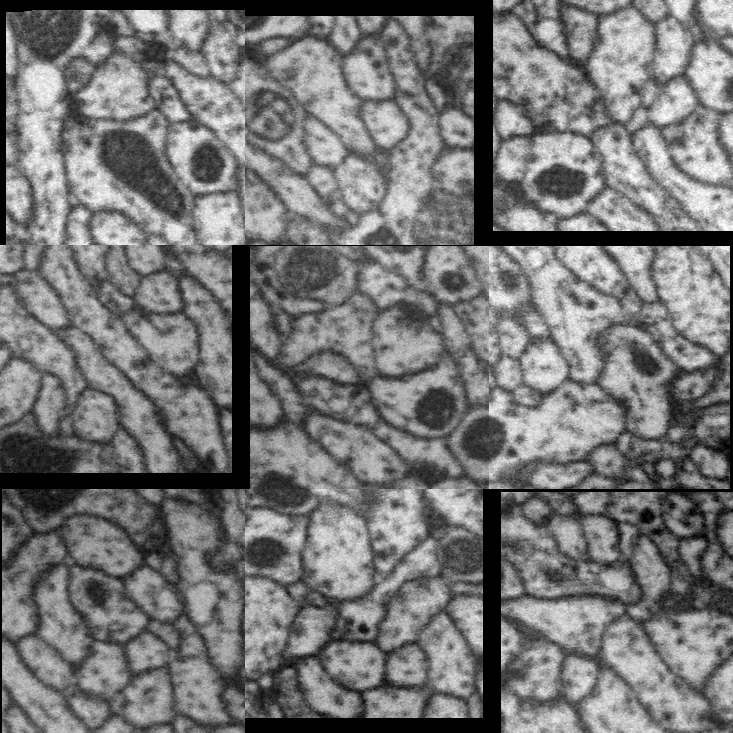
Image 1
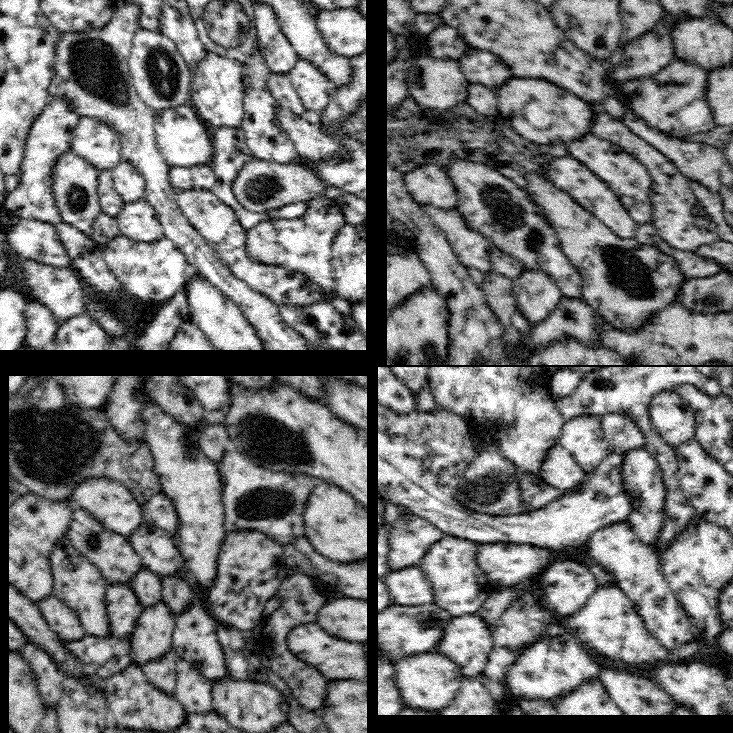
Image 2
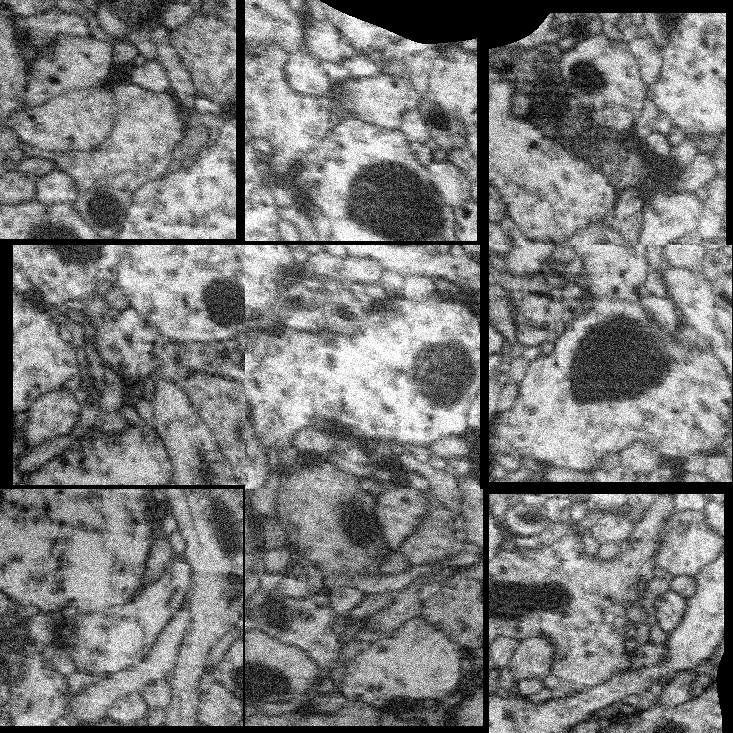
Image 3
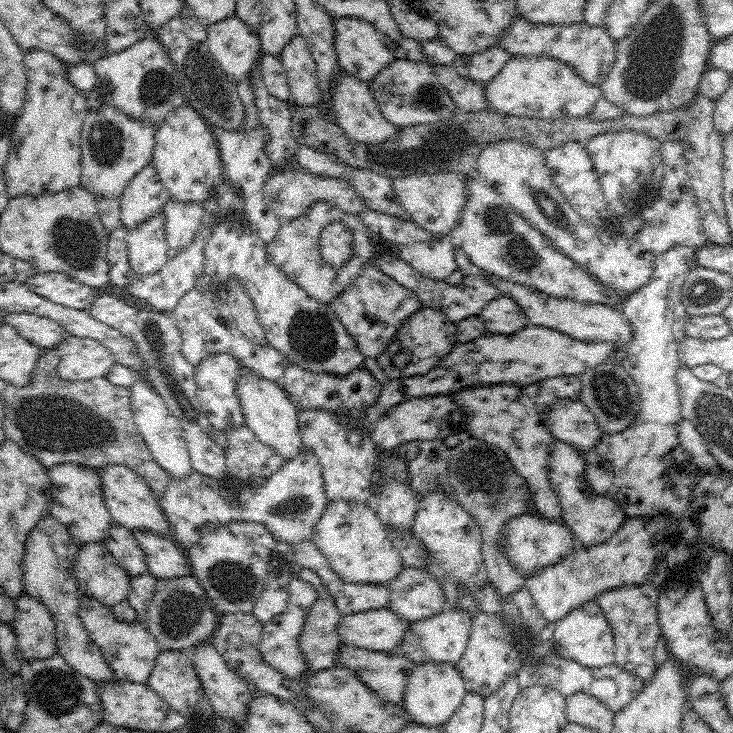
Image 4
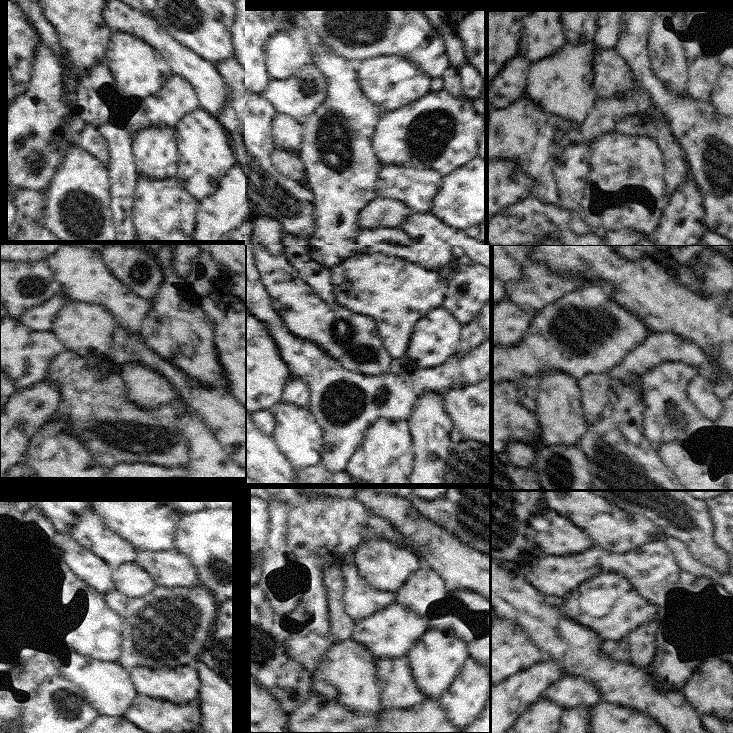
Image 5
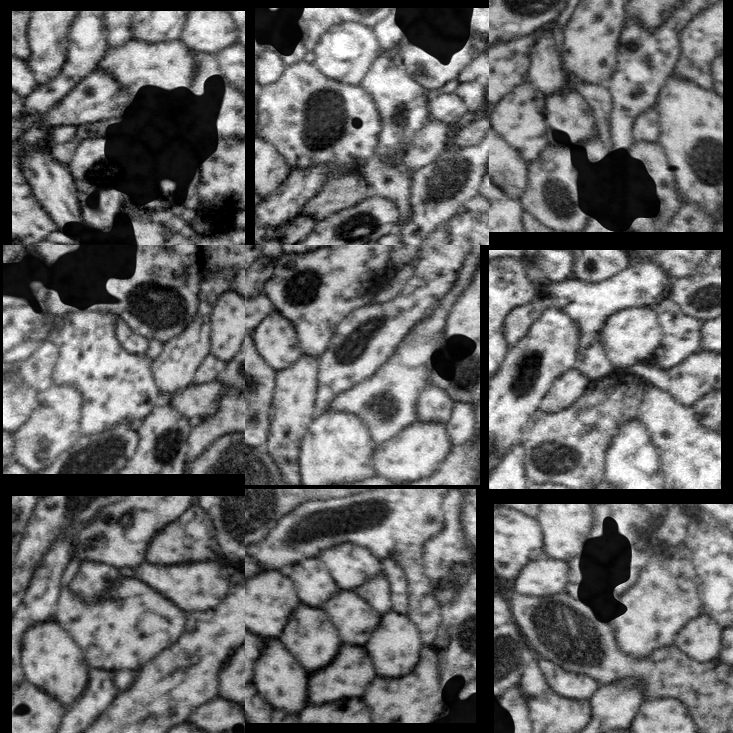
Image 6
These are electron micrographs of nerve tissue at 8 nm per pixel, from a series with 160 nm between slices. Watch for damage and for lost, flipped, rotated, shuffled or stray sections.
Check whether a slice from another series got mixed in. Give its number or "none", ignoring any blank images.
3

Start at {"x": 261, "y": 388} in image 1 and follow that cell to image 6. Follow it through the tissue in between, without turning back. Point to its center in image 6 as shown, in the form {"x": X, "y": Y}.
{"x": 417, "y": 450}

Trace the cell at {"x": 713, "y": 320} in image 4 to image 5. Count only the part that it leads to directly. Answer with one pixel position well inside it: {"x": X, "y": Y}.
{"x": 659, "y": 347}

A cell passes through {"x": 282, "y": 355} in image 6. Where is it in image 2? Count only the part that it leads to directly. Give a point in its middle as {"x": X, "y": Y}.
{"x": 418, "y": 338}

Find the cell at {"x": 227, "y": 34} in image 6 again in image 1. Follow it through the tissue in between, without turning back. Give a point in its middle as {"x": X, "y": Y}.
{"x": 621, "y": 64}

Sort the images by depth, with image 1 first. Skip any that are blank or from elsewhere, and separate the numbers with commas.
1, 2, 4, 5, 6

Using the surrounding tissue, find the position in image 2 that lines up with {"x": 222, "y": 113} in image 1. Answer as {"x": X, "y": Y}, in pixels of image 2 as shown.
{"x": 175, "y": 29}

